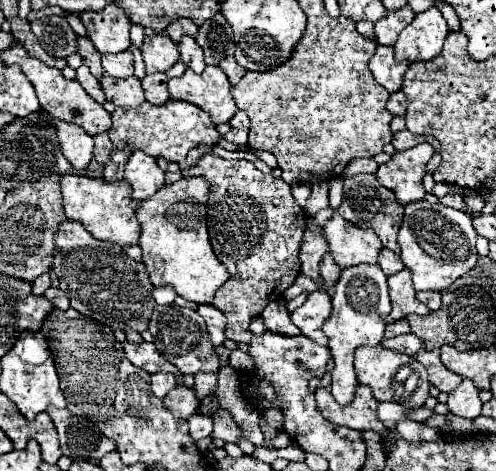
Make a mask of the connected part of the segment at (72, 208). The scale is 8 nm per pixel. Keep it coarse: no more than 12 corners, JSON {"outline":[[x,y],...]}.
{"outline":[[64,175],[64,213],[100,241],[138,243],[126,179]]}

